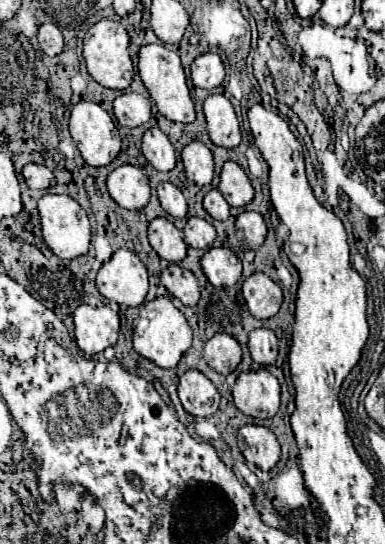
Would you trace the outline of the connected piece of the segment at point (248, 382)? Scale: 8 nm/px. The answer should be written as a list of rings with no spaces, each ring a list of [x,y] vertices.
[[[265,368],[241,372],[235,388],[233,388],[233,402],[235,406],[253,418],[273,418],[279,410],[281,400],[281,386],[279,380]]]

